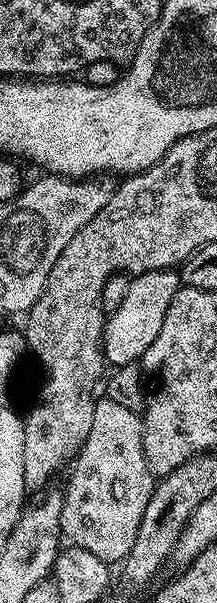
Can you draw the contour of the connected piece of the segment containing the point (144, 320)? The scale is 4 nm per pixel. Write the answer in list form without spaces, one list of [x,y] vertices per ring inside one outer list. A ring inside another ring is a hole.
[[[157,269],[137,274],[131,280],[123,302],[108,313],[102,326],[102,356],[111,366],[132,365],[141,362],[144,351],[152,347],[160,327],[164,327],[164,315],[168,315],[168,303],[178,294],[180,277],[174,269]]]

